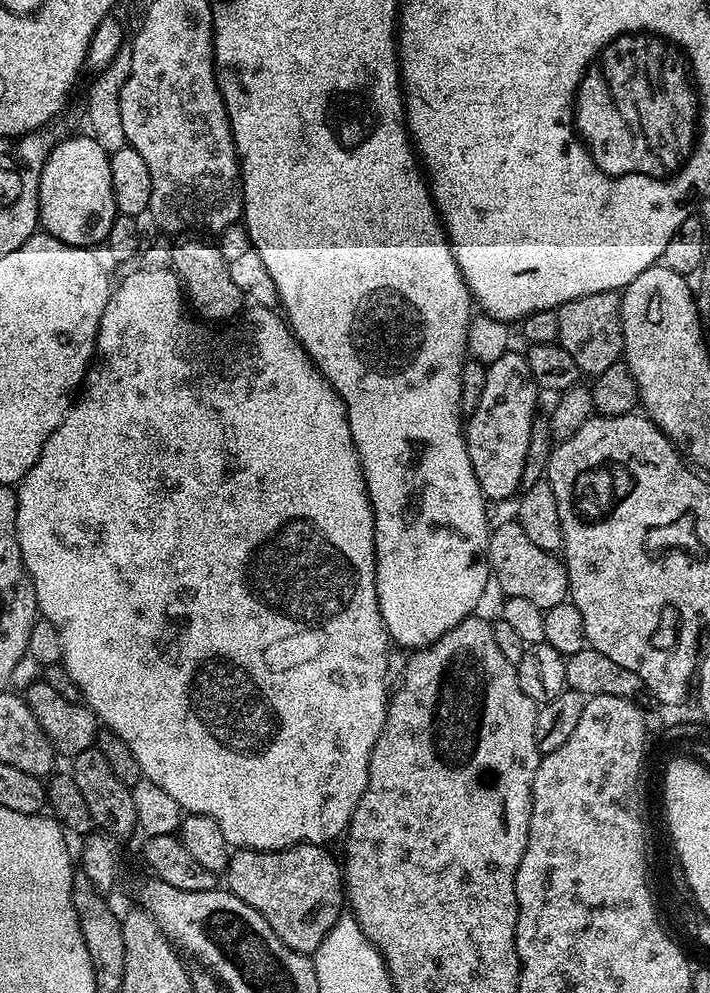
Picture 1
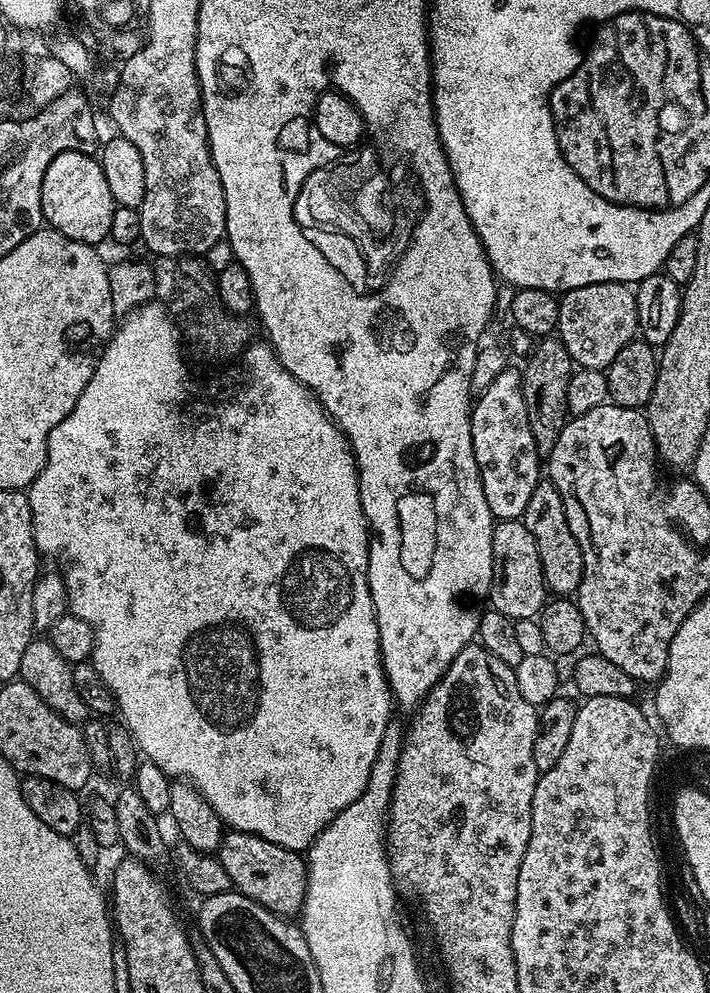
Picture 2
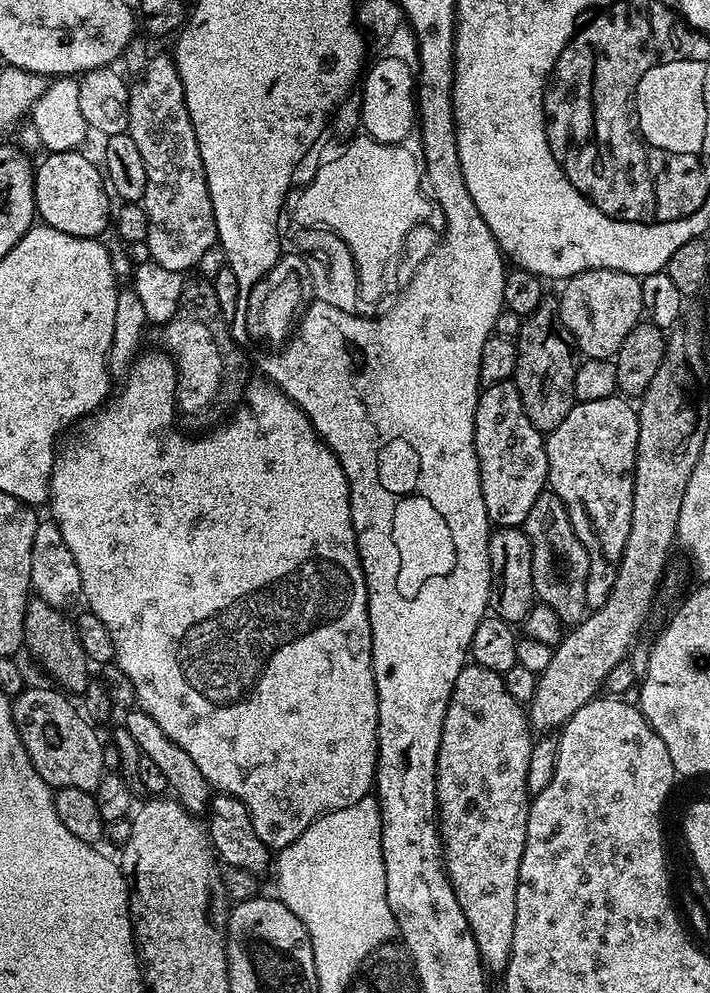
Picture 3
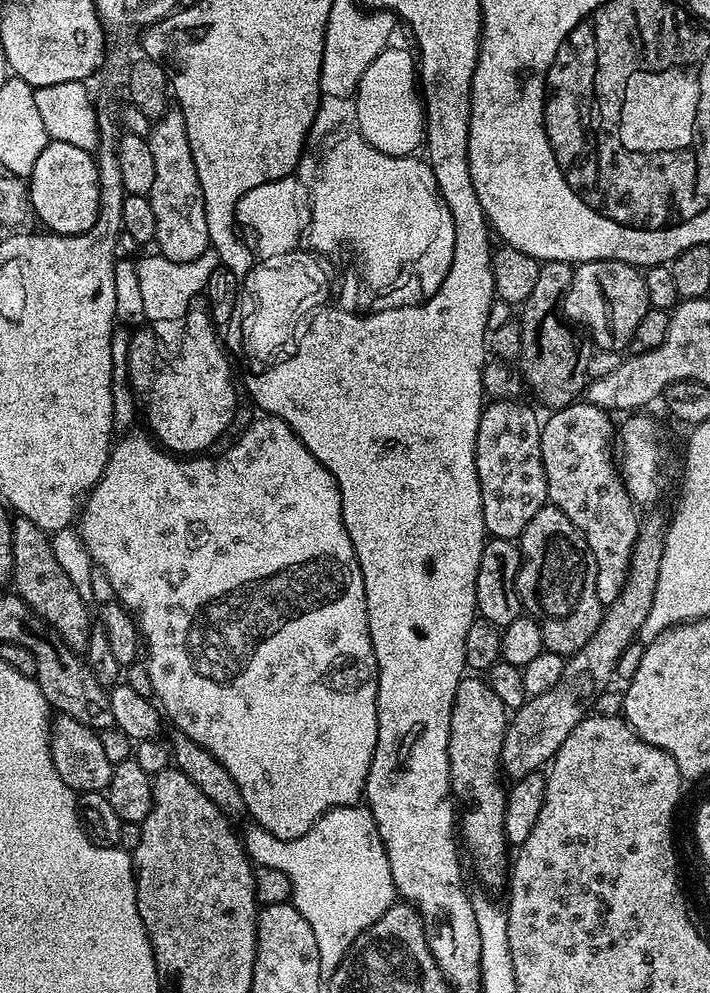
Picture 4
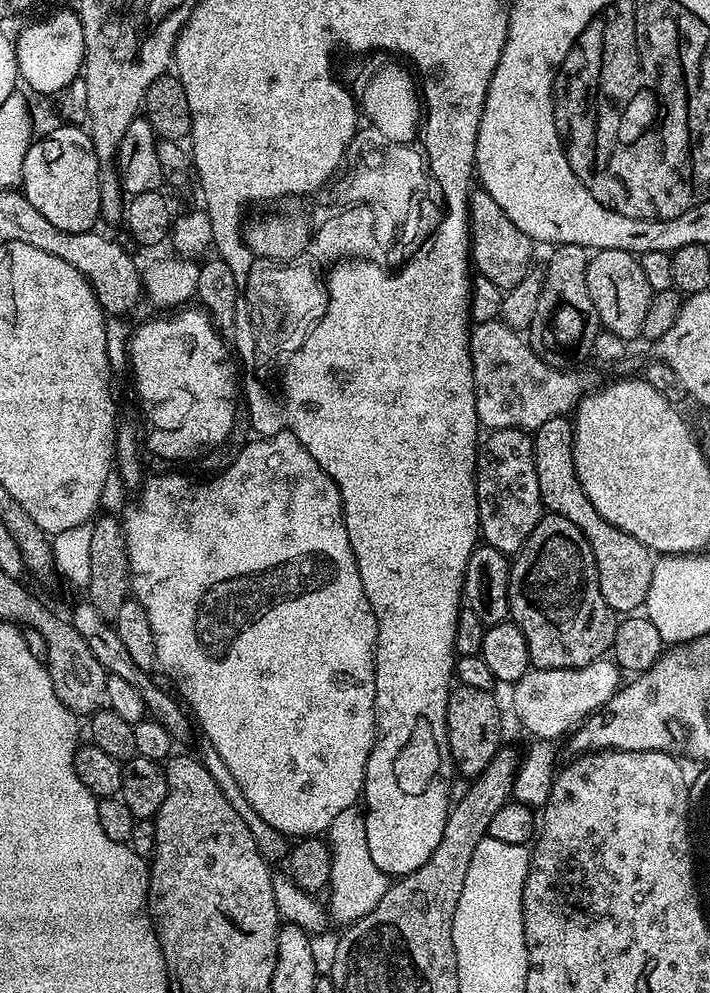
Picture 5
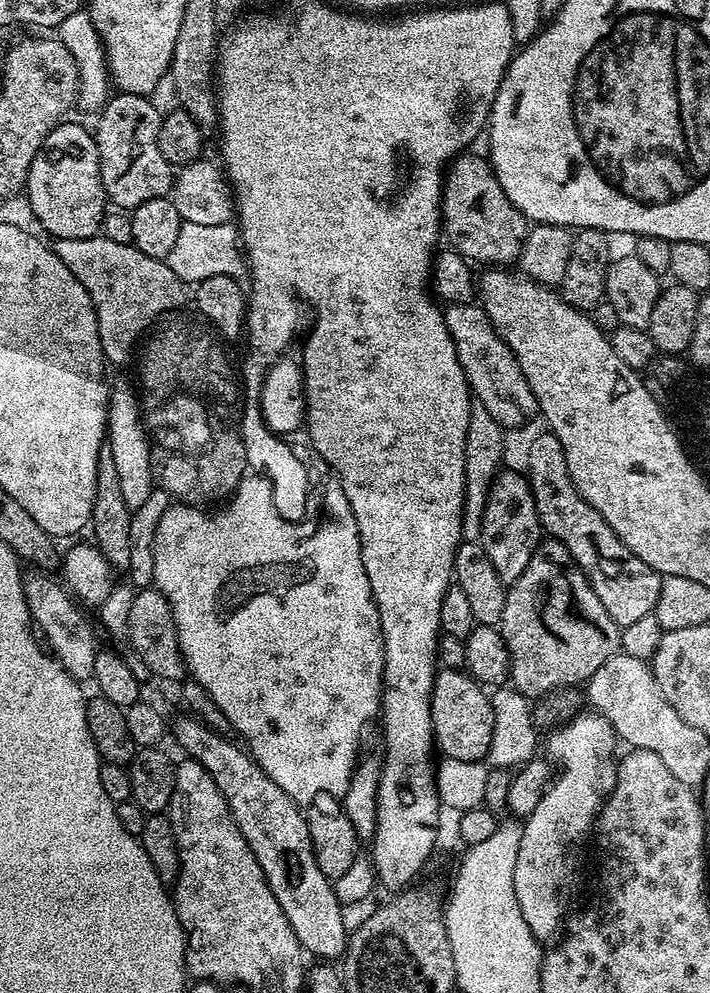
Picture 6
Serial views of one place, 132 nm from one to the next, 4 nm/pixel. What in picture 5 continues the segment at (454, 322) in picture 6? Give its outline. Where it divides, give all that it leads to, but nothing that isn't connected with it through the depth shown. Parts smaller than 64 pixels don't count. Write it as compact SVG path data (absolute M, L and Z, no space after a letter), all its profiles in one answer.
M499 318L491 320L490 322L482 322L481 324L475 325L475 327L471 329L471 332L468 338L468 352L470 353L470 355L472 355L472 369L474 370L474 394L476 395L476 413L478 414L478 418L480 419L481 425L483 425L485 429L488 429L488 430L495 430L498 428L522 428L525 430L538 429L542 426L542 422L550 422L550 418L554 418L555 416L562 416L562 415L571 413L573 409L575 409L576 405L580 403L581 396L585 395L586 387L584 388L584 380L582 377L575 376L575 374L572 372L564 372L568 370L561 370L559 367L553 366L545 362L540 357L540 355L538 355L538 353L532 348L532 345L528 343L527 339L525 339L525 337L521 335L519 331L517 331L517 329L511 328L510 326L506 326L503 320Z

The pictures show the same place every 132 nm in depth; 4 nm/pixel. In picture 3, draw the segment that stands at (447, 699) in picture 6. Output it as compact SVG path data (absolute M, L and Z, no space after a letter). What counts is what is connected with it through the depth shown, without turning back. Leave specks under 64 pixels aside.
M469 663L454 682L452 697L442 726L442 742L438 750L438 820L444 841L444 863L458 904L466 914L466 922L474 934L485 965L507 968L514 942L514 910L520 877L520 863L526 846L526 826L530 797L526 786L526 770L534 732L525 705L518 703L504 685L503 675Z

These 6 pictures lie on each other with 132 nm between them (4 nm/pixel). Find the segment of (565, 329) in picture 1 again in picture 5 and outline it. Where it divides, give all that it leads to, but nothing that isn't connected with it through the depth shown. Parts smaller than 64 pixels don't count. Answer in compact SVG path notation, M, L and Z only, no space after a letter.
M613 248L593 251L586 270L586 286L603 331L613 332L627 342L640 336L653 291L650 282L646 282L646 274L642 274L639 259L633 253Z

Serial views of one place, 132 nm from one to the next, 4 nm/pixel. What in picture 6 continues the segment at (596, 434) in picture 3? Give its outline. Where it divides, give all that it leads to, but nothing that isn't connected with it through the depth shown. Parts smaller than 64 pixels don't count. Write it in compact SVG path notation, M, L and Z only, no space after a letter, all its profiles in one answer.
M550 431L541 432L541 436L534 437L528 448L526 467L541 529L570 550L574 562L578 562L580 569L588 575L594 594L602 598L606 614L610 614L610 618L614 618L621 628L630 626L630 622L638 622L638 618L653 615L660 593L660 573L646 566L646 562L642 562L642 558L638 558L638 554L634 554L626 542L622 542L606 518L602 518L602 514L598 514L598 510L594 510L594 506L590 506L590 502L578 494L564 465L562 442L558 442L556 435Z

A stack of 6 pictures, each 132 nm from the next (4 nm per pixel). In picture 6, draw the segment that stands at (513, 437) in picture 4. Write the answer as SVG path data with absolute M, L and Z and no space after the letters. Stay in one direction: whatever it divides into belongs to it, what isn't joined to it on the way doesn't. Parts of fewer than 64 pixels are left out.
M500 470L497 473L489 486L488 501L481 516L481 536L478 543L486 550L494 570L498 570L498 578L502 578L505 586L510 586L515 580L522 578L530 558L534 558L534 550L538 550L542 543L542 529L532 486L523 471Z

